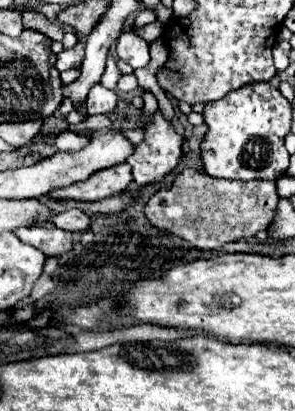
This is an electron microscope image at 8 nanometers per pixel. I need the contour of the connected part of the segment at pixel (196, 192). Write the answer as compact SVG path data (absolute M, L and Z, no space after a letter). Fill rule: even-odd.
M183 168L169 190L159 190L145 206L145 216L159 230L167 230L199 250L219 250L227 242L251 238L267 230L279 204L275 182L241 182L211 178L195 168Z

